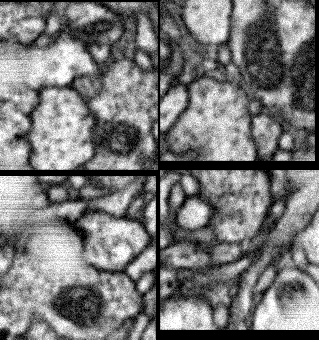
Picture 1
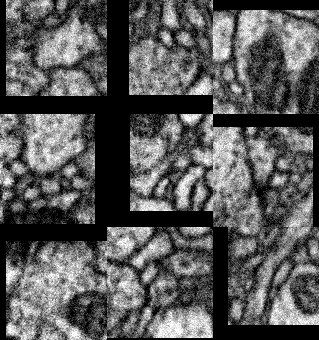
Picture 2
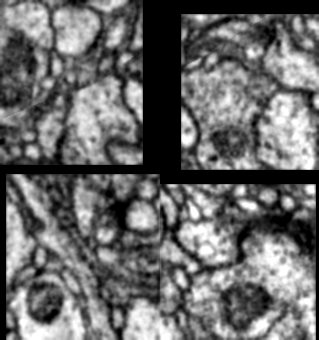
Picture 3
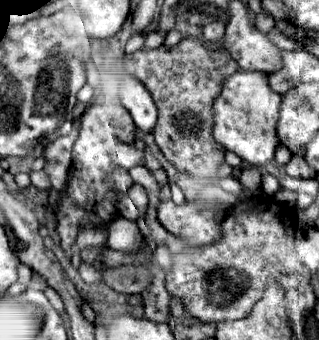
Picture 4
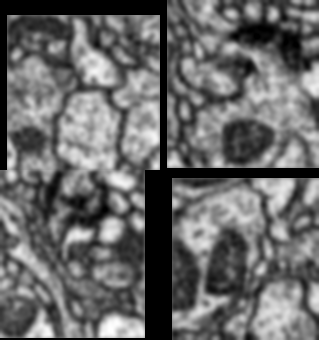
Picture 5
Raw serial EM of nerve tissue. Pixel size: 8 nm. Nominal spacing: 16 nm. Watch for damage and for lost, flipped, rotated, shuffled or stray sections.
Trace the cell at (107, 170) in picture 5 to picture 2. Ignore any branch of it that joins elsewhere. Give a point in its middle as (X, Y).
(208, 157)

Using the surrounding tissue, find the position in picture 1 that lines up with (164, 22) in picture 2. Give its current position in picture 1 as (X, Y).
(140, 43)

